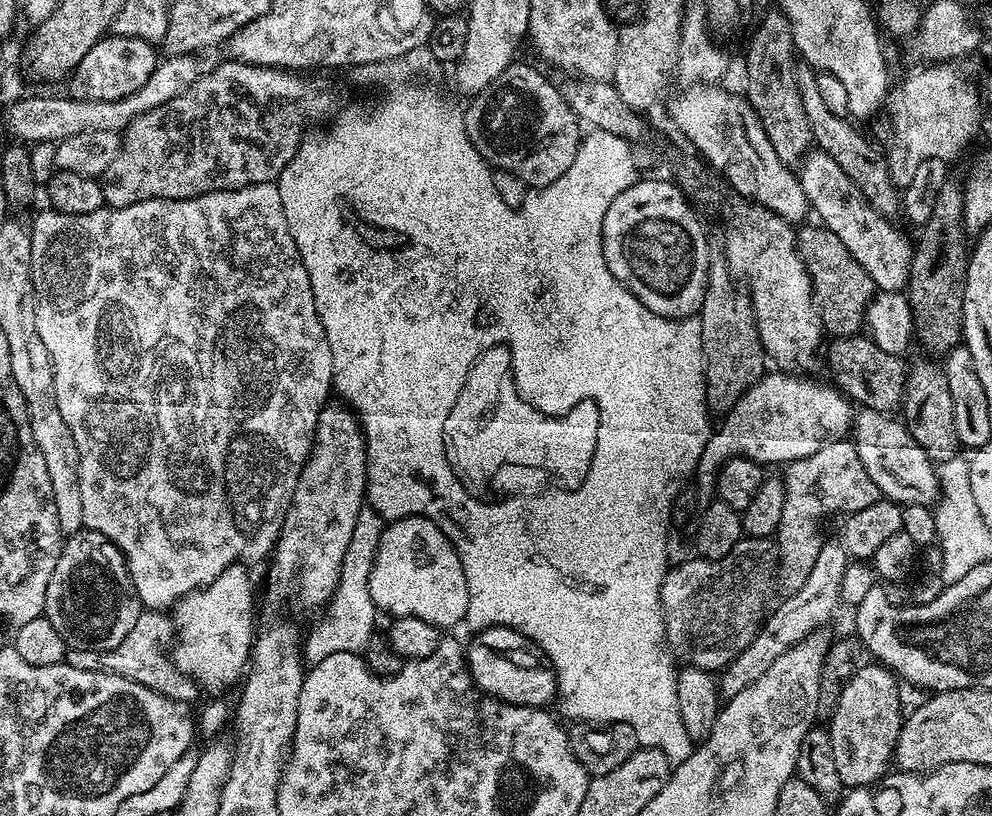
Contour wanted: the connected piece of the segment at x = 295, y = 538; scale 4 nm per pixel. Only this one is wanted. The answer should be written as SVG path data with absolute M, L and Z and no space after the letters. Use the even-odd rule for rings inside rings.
M329 402L318 414L316 441L312 444L312 453L308 456L306 466L298 478L298 486L294 486L294 498L286 510L280 537L267 565L270 599L294 599L304 608L319 609L327 605L338 586L342 558L346 558L346 546L350 546L350 537L354 535L354 522L358 522L358 514L366 506L367 491L368 463L364 429L361 428L359 419L351 408L340 402Z

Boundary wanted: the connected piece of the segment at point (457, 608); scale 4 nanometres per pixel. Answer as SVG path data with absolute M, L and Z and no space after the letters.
M407 516L393 520L387 525L378 542L378 554L374 558L374 570L370 570L370 598L381 613L389 612L389 617L413 616L430 622L441 630L451 624L461 623L468 605L466 574L458 558L455 546L441 528L424 516Z

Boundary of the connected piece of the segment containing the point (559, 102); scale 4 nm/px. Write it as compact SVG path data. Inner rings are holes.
M520 62L512 63L505 72L498 74L498 78L494 78L494 82L490 82L490 86L486 86L486 90L471 97L469 104L472 105L462 112L464 129L478 154L482 154L493 169L517 175L532 190L550 186L550 182L562 178L562 174L570 170L570 162L574 162L582 139L582 121L574 114L565 93L561 89L559 92L538 69Z

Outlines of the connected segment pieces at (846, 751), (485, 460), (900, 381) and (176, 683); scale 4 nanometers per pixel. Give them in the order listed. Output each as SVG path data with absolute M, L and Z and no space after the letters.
M879 662L868 663L858 669L850 682L844 684L836 713L827 725L830 742L834 746L838 778L842 778L845 789L848 790L866 788L884 779L893 763L896 743L900 737L901 685L889 668Z
M501 346L486 350L473 359L470 370L466 374L466 382L454 402L450 406L450 414L444 423L444 449L450 466L456 471L456 477L464 481L465 488L477 496L484 492L486 482L502 482L502 464L518 462L544 466L552 470L552 454L554 444L592 444L596 436L598 408L594 402L578 402L574 410L564 416L548 416L541 412L535 404L527 404L522 398L514 375L514 361L507 348Z
M867 335L838 336L828 348L828 368L832 371L831 383L840 392L860 392L860 404L864 406L899 405L904 398L906 364L894 354L886 354Z
M142 610L138 614L138 622L130 629L130 634L114 646L109 652L71 649L67 653L66 662L74 666L74 670L90 670L91 672L113 672L115 676L125 676L166 698L174 698L174 702L182 702L189 706L202 696L202 689L187 673L178 668L169 655L174 644L174 620L164 610Z

